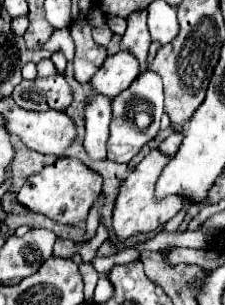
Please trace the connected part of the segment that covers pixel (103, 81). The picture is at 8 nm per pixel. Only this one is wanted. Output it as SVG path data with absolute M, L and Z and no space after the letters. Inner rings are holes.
M117 52L115 56L109 56L89 82L91 94L87 96L87 102L91 102L91 98L97 94L115 98L117 94L127 90L127 86L131 86L137 74L139 74L139 64L131 54Z

